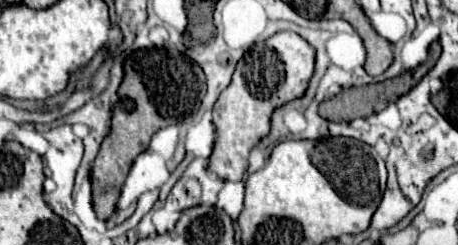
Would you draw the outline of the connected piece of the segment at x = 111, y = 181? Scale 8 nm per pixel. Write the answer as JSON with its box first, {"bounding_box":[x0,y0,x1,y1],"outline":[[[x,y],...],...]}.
{"bounding_box":[91,47,201,221],"outline":[[[175,47],[133,51],[125,57],[123,71],[125,77],[117,89],[111,131],[103,139],[91,167],[91,181],[101,181],[101,185],[91,185],[93,209],[101,221],[107,221],[115,213],[115,205],[127,179],[129,167],[135,157],[145,151],[145,145],[149,145],[153,133],[165,127],[165,121],[185,121],[189,115],[197,113],[201,103],[201,79],[195,71],[195,63]]]}

